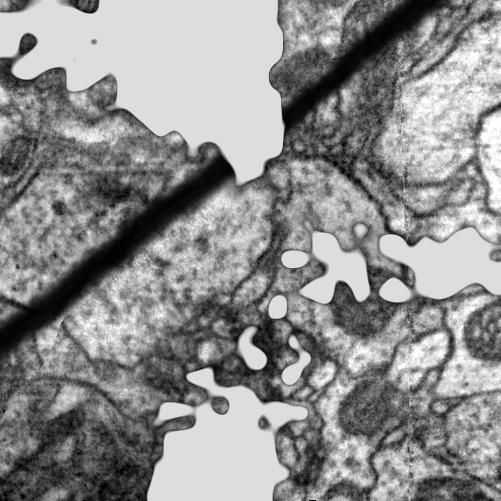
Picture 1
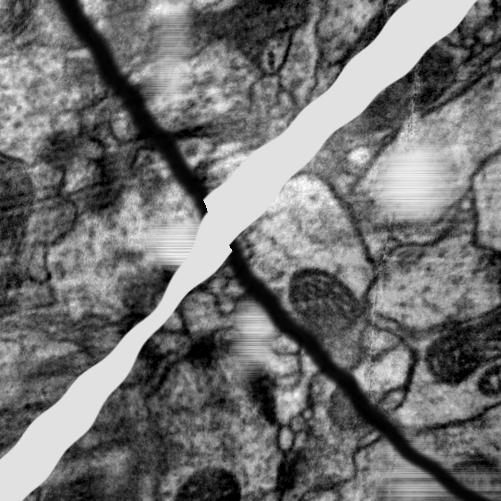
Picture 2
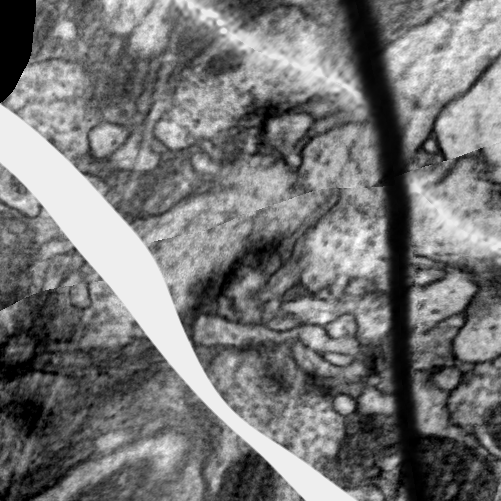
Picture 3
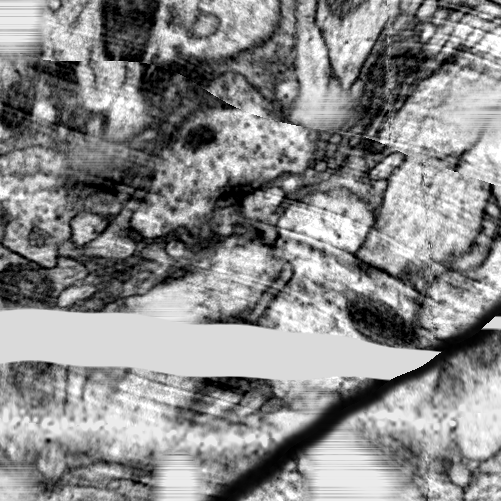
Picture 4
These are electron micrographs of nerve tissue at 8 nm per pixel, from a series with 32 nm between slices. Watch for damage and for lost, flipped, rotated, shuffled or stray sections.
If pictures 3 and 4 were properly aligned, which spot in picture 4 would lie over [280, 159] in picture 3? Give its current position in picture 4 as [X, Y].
[256, 236]

